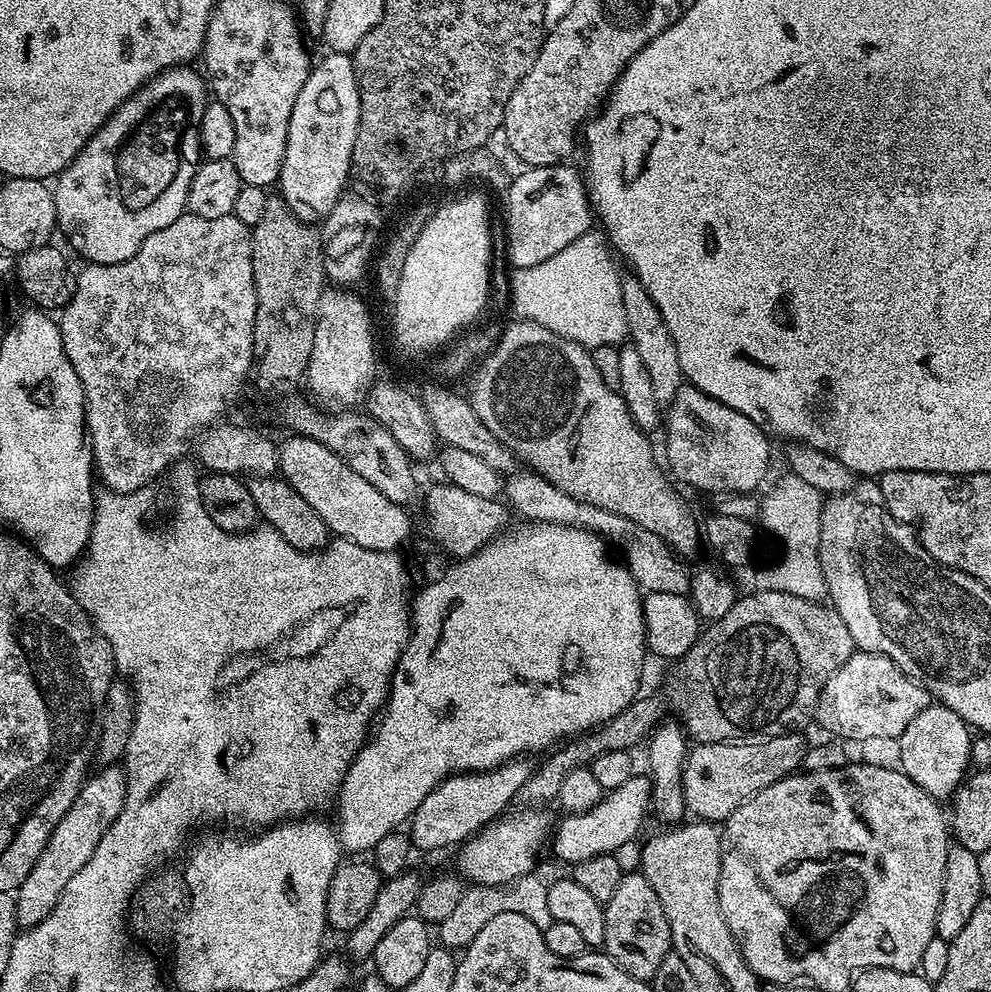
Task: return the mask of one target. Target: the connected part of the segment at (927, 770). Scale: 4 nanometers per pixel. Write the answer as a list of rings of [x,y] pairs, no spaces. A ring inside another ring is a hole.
[[[929,702],[922,711],[910,718],[910,726],[898,737],[900,771],[914,781],[936,801],[944,802],[955,796],[970,772],[973,733],[954,710],[939,702]]]

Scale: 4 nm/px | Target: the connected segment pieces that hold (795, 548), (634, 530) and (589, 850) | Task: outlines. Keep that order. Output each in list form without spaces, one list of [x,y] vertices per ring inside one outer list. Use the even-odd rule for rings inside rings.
[[[786,472],[767,492],[760,504],[763,526],[781,542],[780,560],[760,569],[755,587],[765,592],[794,594],[795,597],[819,601],[827,595],[825,575],[820,560],[822,494],[807,485],[802,478]]]
[[[531,470],[513,471],[503,481],[502,496],[507,507],[515,515],[517,512],[525,521],[539,524],[570,524],[574,528],[585,528],[587,532],[596,533],[611,547],[613,544],[620,551],[619,559],[624,567],[628,569],[628,573],[634,578],[636,585],[645,593],[689,595],[690,568],[684,565],[687,563],[656,534],[650,534],[650,530],[646,530],[646,526],[638,526],[638,522],[630,522],[630,518],[619,516],[610,510],[594,506],[590,502],[582,502],[578,498],[558,490],[548,480],[536,475]]]
[[[634,774],[614,790],[605,792],[600,801],[590,810],[565,815],[560,825],[555,825],[550,836],[550,852],[565,866],[582,862],[594,856],[615,853],[619,845],[639,837],[644,814],[648,814],[652,802],[652,781],[647,775]]]

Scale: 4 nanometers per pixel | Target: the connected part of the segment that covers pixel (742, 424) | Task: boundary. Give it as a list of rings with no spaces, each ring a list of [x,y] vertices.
[[[684,382],[680,385],[676,396],[667,405],[663,428],[664,448],[668,451],[667,467],[670,472],[672,467],[671,475],[677,481],[680,479],[692,488],[701,488],[704,492],[752,492],[763,482],[764,475],[768,472],[770,440],[764,429],[746,418],[746,414],[738,414],[738,410],[730,410],[730,406],[702,394],[702,390],[698,390],[693,384]]]

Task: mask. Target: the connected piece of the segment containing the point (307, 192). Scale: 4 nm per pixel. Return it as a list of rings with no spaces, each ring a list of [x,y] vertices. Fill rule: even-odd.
[[[334,52],[325,57],[321,64],[319,61],[313,67],[312,73],[306,78],[306,86],[302,86],[298,94],[298,102],[294,102],[294,110],[290,114],[290,130],[286,134],[286,158],[282,158],[278,181],[280,199],[286,202],[286,206],[297,218],[310,225],[323,221],[324,217],[330,214],[330,210],[334,210],[341,196],[345,195],[344,183],[348,180],[348,172],[350,176],[353,171],[354,134],[358,130],[360,117],[358,82],[351,55]]]

